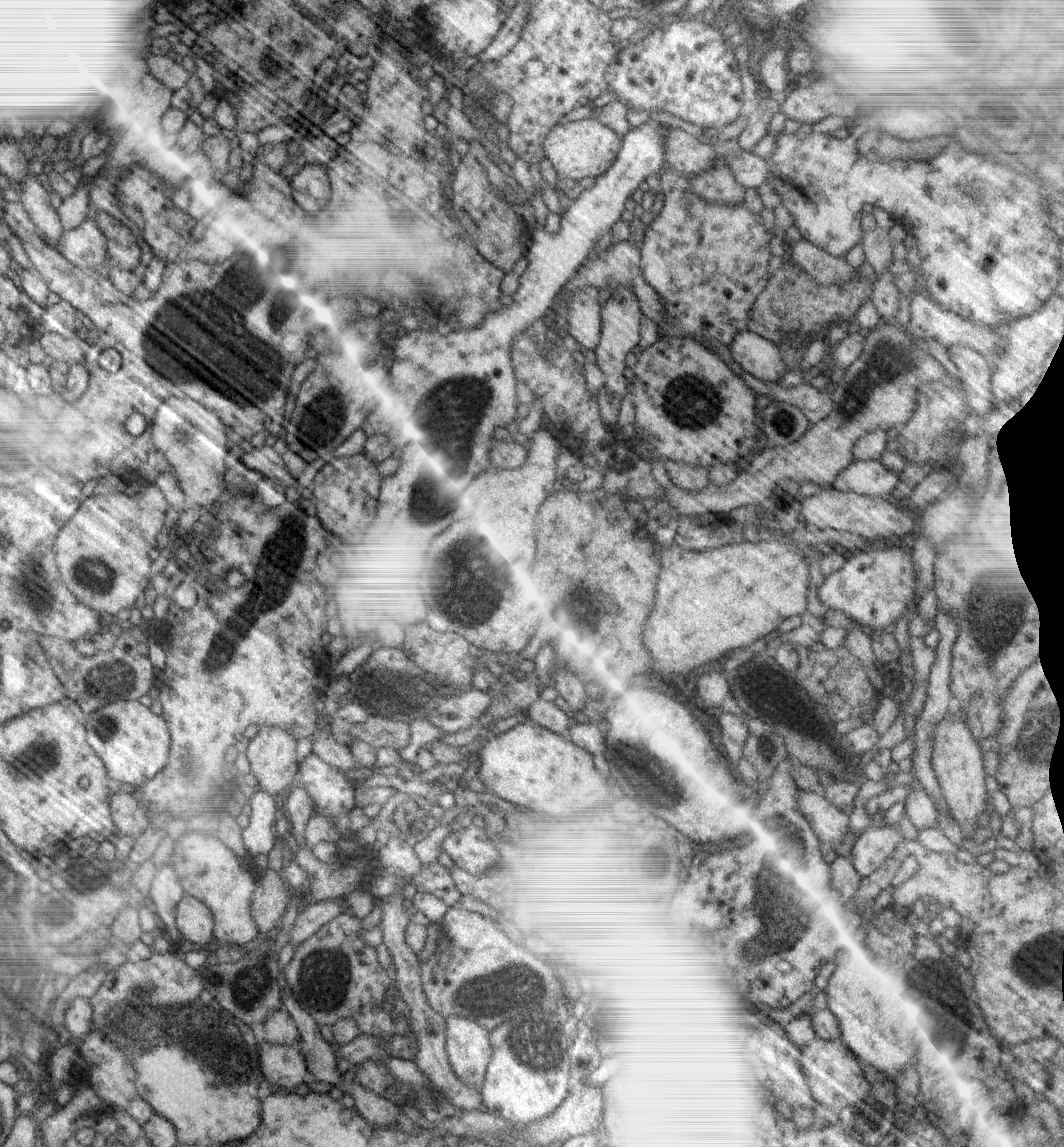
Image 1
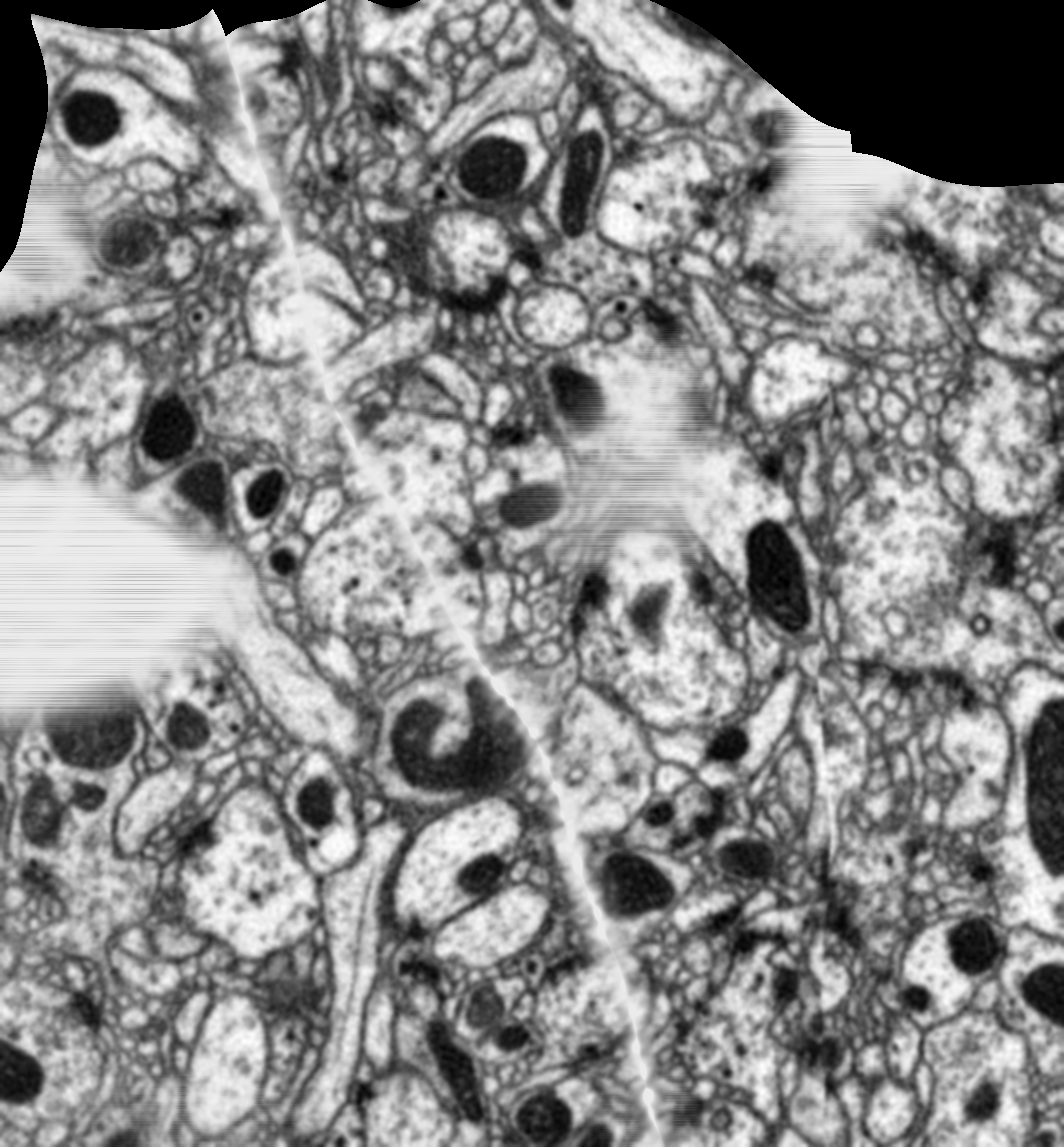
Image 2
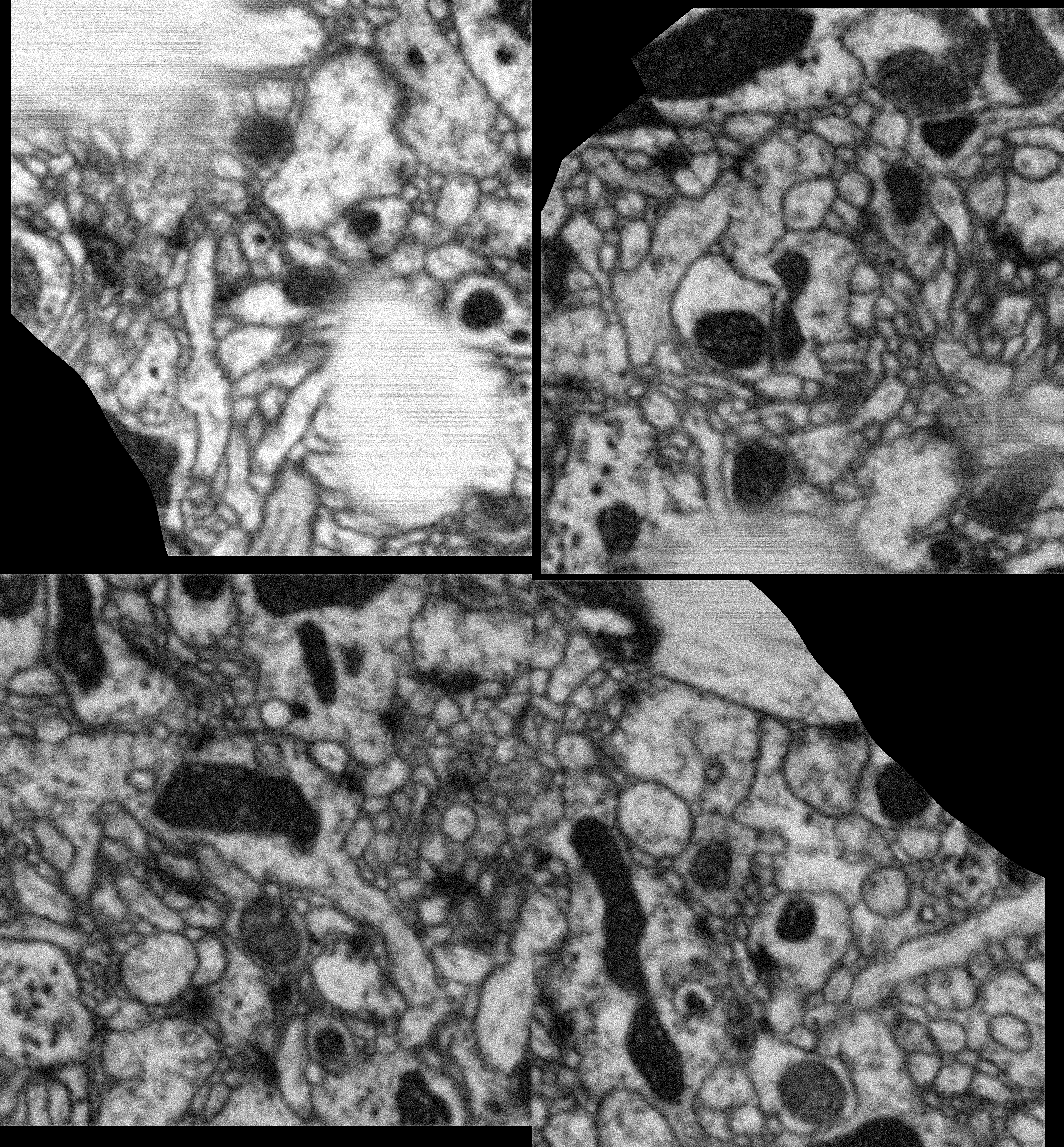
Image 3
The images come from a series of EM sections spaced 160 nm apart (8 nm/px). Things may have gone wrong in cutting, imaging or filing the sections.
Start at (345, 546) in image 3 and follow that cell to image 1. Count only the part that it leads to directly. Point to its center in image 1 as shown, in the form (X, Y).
(975, 373)

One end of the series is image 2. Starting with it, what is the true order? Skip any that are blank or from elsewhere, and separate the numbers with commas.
2, 1, 3

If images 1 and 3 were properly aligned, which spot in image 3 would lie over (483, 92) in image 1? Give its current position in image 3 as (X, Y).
(278, 943)

